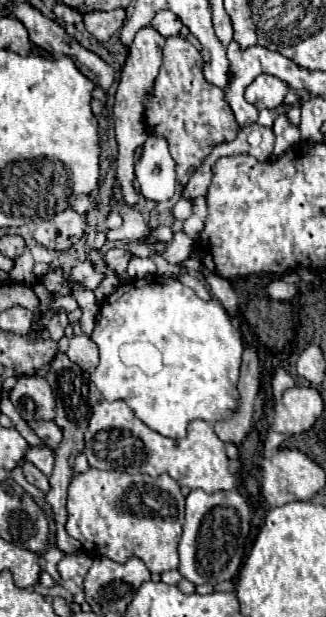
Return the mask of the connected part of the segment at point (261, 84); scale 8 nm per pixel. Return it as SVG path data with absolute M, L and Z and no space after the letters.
M258 75L246 87L246 101L256 105L258 109L276 109L282 105L288 85L272 75Z

